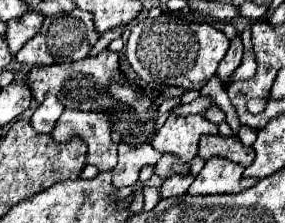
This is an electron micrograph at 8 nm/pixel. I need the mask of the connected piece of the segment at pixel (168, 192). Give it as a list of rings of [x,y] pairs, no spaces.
[[[184,175],[184,177],[178,177],[178,179],[166,179],[162,185],[160,185],[160,199],[166,199],[166,197],[176,197],[176,195],[182,195],[188,191],[188,185],[192,183],[192,175]]]

